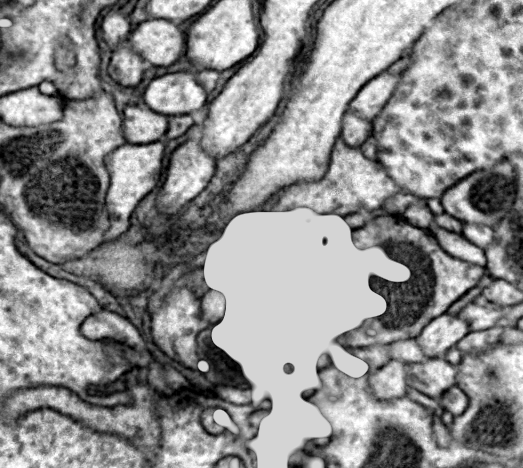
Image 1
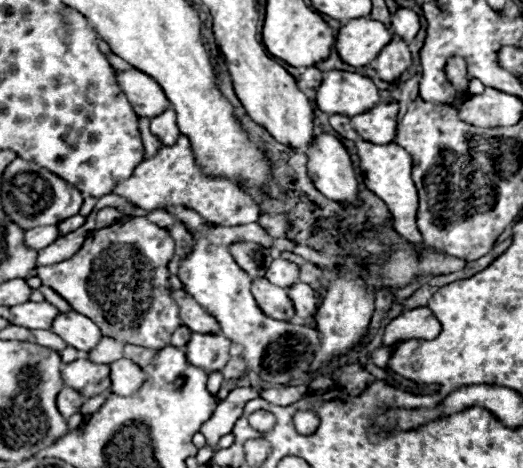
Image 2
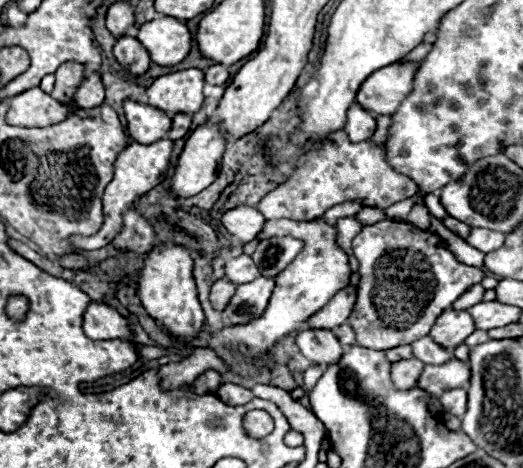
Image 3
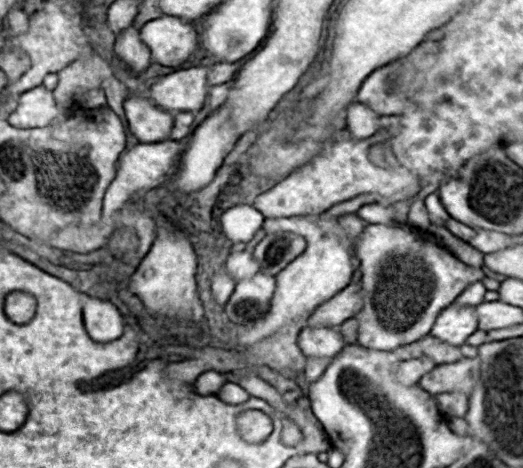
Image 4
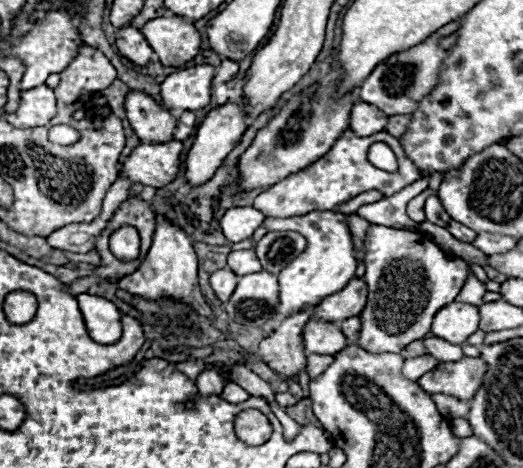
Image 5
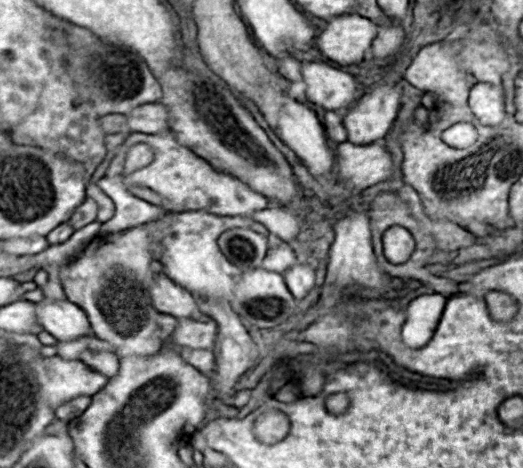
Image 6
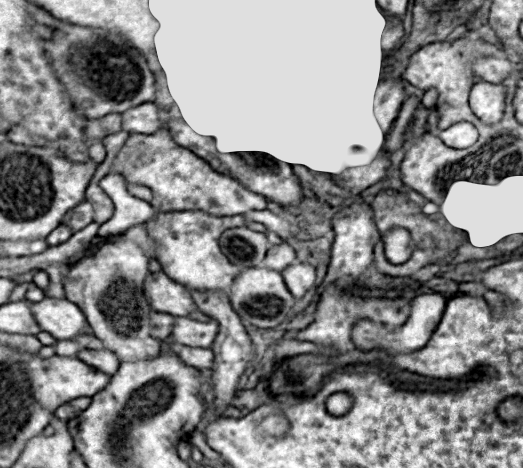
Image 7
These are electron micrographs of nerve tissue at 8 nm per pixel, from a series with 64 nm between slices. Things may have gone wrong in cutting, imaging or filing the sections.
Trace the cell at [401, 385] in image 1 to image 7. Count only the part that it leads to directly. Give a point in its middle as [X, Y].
[101, 359]

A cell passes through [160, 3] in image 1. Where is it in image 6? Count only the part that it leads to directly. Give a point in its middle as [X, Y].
[325, 0]

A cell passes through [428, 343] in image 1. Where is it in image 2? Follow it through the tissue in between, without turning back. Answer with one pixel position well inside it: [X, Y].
[77, 331]

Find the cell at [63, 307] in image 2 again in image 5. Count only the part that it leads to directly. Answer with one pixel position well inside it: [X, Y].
[473, 291]

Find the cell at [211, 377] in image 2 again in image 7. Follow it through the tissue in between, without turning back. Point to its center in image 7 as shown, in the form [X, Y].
[200, 357]

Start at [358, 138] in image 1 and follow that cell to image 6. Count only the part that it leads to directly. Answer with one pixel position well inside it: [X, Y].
[150, 119]

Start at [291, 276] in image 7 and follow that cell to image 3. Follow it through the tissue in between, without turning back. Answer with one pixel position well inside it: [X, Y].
[223, 289]

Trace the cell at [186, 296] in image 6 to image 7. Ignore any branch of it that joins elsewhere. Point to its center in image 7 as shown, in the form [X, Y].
[161, 294]

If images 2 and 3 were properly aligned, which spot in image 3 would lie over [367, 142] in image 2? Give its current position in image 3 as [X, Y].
[155, 142]

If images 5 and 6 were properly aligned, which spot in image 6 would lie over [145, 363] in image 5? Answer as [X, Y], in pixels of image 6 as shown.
[377, 363]

